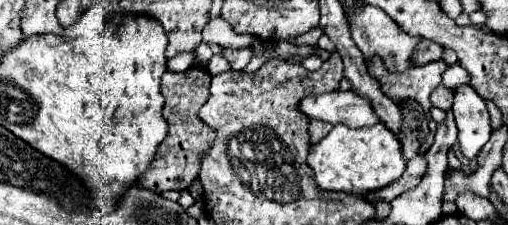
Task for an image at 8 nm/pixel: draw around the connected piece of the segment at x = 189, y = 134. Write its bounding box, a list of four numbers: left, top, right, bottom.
[139,68,215,194]

